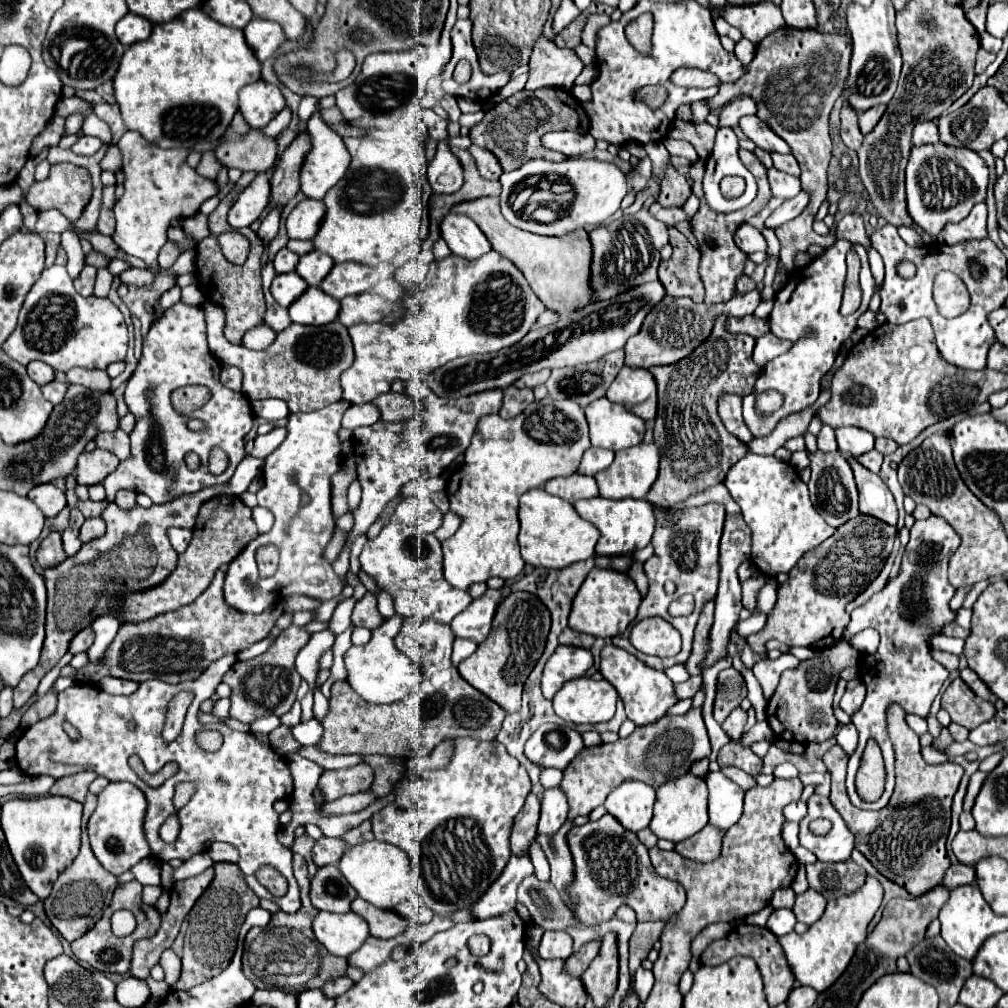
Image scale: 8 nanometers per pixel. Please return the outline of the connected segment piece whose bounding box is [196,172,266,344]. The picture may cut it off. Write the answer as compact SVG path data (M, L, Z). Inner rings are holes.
M244 172L240 176L240 180L236 182L236 186L230 190L230 194L226 198L222 198L222 202L218 204L218 208L208 216L208 228L210 228L210 236L204 238L196 250L198 250L198 258L196 258L196 272L198 272L198 282L200 282L200 290L206 294L208 300L220 304L226 310L226 328L224 328L224 336L228 342L232 344L240 344L244 334L250 328L256 328L258 324L264 322L264 314L266 314L266 304L264 304L264 294L262 294L262 278L260 278L260 256L264 252L264 244L262 240L252 232L252 230L240 230L248 240L250 240L250 254L246 258L246 262L242 266L232 264L226 260L226 256L222 254L222 248L218 244L218 236L224 232L230 232L232 226L226 222L228 216L228 208L238 200L240 192L256 178L256 172Z

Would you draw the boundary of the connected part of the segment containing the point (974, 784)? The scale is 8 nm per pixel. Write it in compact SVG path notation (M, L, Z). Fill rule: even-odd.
M980 770L972 774L970 784L968 784L968 792L966 792L966 798L964 798L964 808L972 808L972 806L974 806L974 800L976 800L980 792L980 786L982 786L984 778L986 778L986 774L980 772Z

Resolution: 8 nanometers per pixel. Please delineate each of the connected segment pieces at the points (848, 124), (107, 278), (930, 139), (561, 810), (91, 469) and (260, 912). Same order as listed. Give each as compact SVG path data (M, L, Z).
M844 106L842 112L840 112L840 120L842 120L842 124L840 124L840 136L842 136L842 142L844 142L850 150L858 150L858 148L862 146L864 136L862 136L862 132L860 132L860 128L858 128L856 112L854 112L852 108Z
M98 270L98 274L96 274L96 288L94 288L94 294L96 294L96 296L108 296L112 278L114 278L114 276L112 276L108 270Z
M924 122L924 124L914 124L912 130L912 144L922 146L922 144L936 144L938 142L938 128L934 122Z
M558 786L546 788L544 796L542 796L542 810L540 810L538 834L552 836L564 824L566 814L568 814L566 794Z
M96 448L92 452L82 452L78 456L78 464L74 470L76 482L84 484L84 486L100 484L112 470L116 470L118 464L120 464L118 456L114 456L112 452L106 452L102 448Z
M252 908L248 914L246 914L246 920L244 920L244 924L242 924L242 930L240 930L240 936L244 938L246 936L246 932L252 928L252 926L266 926L268 922L270 922L270 912L268 910L264 910L264 908Z

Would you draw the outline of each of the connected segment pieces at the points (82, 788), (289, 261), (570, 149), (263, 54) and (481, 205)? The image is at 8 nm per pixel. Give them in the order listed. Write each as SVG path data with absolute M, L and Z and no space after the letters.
M86 770L86 772L80 772L80 774L74 774L74 776L66 776L66 778L58 778L54 782L54 786L50 788L50 794L56 794L56 796L68 796L68 798L74 798L76 802L84 802L86 794L88 794L88 786L90 782L96 778L94 772Z
M282 248L276 256L274 256L274 268L276 268L276 272L278 274L284 274L284 272L290 272L290 270L294 270L296 268L296 264L298 264L298 254L296 252L292 252L292 250L288 250L288 248Z
M550 132L542 136L542 144L550 150L564 152L572 158L584 156L594 150L594 138L590 134L578 134L578 132Z
M252 18L250 24L244 28L244 36L254 56L260 62L268 60L278 50L278 46L286 40L282 28L276 22L262 20L262 18Z
M496 196L456 204L452 208L452 212L466 214L468 218L472 218L478 224L478 228L490 240L492 250L496 250L502 256L512 260L512 264L526 276L530 288L534 290L534 294L540 298L540 302L548 310L552 310L560 316L566 316L566 314L578 310L578 308L584 308L586 304L592 304L592 302L598 300L594 296L594 290L590 288L592 244L590 244L590 236L588 236L586 230L580 228L580 230L576 230L568 236L562 236L562 238L538 236L538 234L524 232L520 228L514 228L502 216Z

